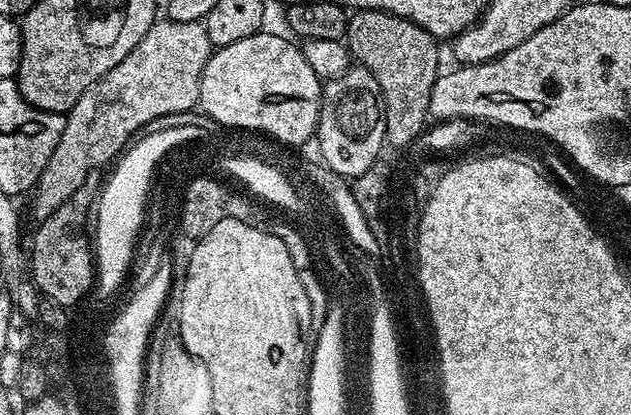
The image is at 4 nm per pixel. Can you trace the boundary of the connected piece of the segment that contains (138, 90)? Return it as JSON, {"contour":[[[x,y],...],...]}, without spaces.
{"contour":[[[157,20],[154,21],[153,26],[149,29],[147,32],[147,36],[143,36],[143,40],[139,40],[139,44],[135,49],[133,49],[131,52],[127,52],[127,56],[123,56],[123,60],[119,60],[119,64],[115,64],[115,68],[111,68],[111,72],[107,72],[107,76],[103,76],[98,82],[93,85],[90,90],[87,92],[83,92],[83,96],[79,96],[79,100],[76,102],[75,105],[71,107],[70,110],[67,111],[65,114],[65,127],[63,128],[63,136],[59,136],[59,144],[55,144],[55,152],[51,152],[51,160],[47,160],[47,168],[43,168],[43,172],[39,176],[39,180],[37,181],[35,189],[32,191],[31,199],[33,198],[33,214],[35,216],[34,219],[40,220],[42,218],[46,218],[47,216],[51,216],[51,212],[55,212],[55,208],[59,208],[62,204],[64,204],[67,200],[71,200],[71,192],[75,192],[80,188],[80,186],[83,184],[83,180],[87,177],[90,177],[94,172],[93,170],[97,170],[100,168],[100,166],[108,167],[110,163],[114,161],[148,127],[150,124],[148,122],[153,122],[156,120],[156,118],[165,118],[168,116],[168,114],[178,114],[178,116],[184,115],[186,111],[192,111],[194,107],[198,105],[198,98],[201,94],[201,77],[203,76],[203,68],[207,64],[207,60],[209,59],[211,53],[211,47],[209,45],[209,41],[207,40],[207,32],[205,31],[204,25],[202,25],[201,22],[171,22],[168,20]]]}

